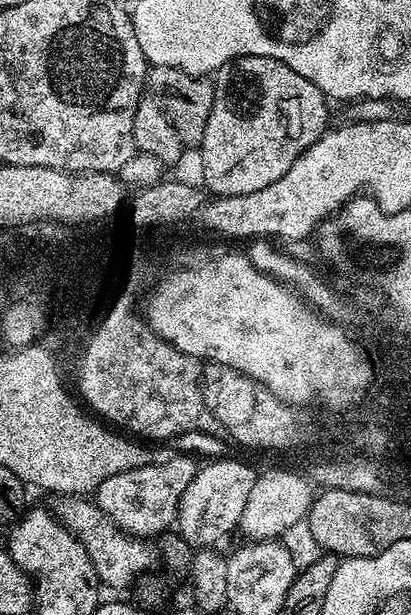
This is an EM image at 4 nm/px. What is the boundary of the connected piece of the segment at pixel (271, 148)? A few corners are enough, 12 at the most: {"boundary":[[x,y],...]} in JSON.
{"boundary":[[261,55],[215,70],[215,197],[261,191],[329,128],[328,98]]}

